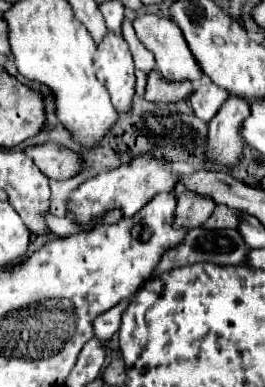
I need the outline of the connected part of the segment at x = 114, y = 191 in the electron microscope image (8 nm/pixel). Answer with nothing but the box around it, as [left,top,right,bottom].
[68,152,180,226]

